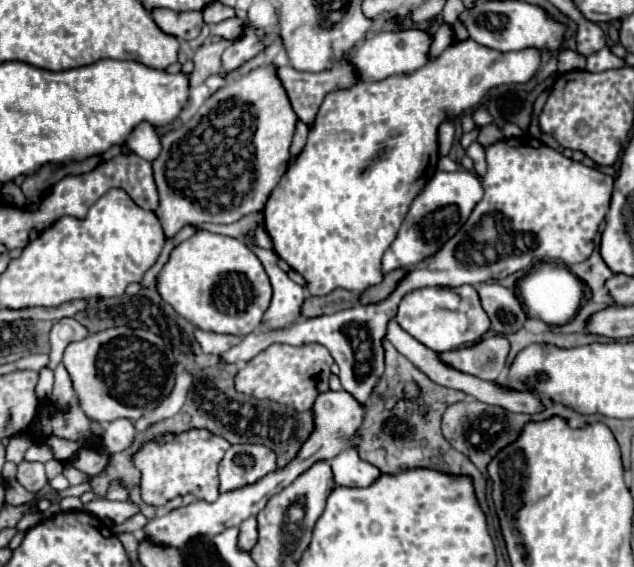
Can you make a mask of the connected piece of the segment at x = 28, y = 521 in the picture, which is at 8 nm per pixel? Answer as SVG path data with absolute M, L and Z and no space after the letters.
M41 513L25 515L25 517L23 517L16 525L16 529L19 532L26 532L31 527L37 525L37 523L39 523L39 521L42 521L43 519L44 517Z

